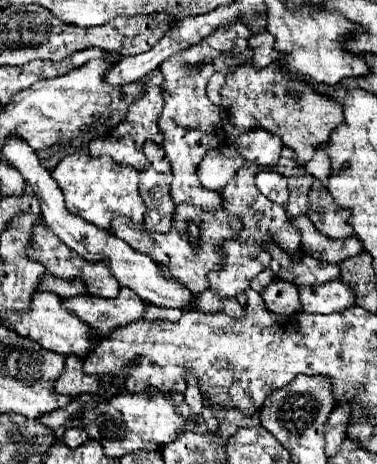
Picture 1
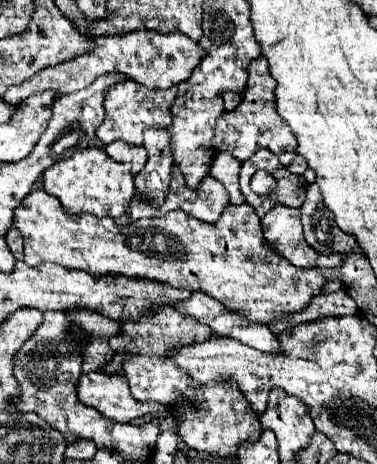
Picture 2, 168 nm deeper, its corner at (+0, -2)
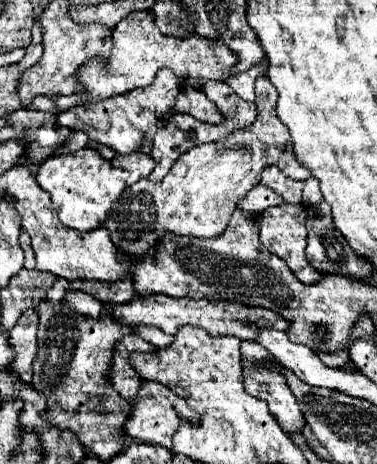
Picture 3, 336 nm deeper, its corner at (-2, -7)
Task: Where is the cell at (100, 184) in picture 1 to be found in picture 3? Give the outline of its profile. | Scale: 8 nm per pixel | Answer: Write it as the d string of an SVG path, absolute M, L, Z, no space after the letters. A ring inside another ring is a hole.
M82 148L78 152L58 154L40 164L36 180L46 192L50 192L60 222L68 228L88 232L102 226L104 216L110 212L114 200L124 192L128 174L114 168L94 148Z

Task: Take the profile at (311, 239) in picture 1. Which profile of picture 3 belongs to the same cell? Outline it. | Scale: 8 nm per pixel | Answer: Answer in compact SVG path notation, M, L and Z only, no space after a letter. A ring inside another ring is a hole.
M282 204L282 206L274 206L274 208L264 210L262 212L260 242L272 254L276 254L278 258L282 258L302 284L312 284L312 282L320 280L322 276L304 258L304 248L306 248L306 218L308 218L308 208L304 204Z

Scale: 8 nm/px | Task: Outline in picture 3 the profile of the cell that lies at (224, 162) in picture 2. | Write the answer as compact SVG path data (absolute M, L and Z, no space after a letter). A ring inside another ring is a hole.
M258 186L252 192L248 192L248 196L238 204L238 208L250 210L250 212L264 212L270 206L278 206L282 204L282 196L278 196L274 190L266 188L266 186Z

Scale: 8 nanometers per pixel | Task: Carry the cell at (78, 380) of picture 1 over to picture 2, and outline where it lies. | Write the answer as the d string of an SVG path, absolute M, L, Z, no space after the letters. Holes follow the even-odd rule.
M100 371L80 375L78 399L122 423L130 423L136 417L164 417L168 411L168 407L158 403L136 403L130 395L126 375L102 375Z

